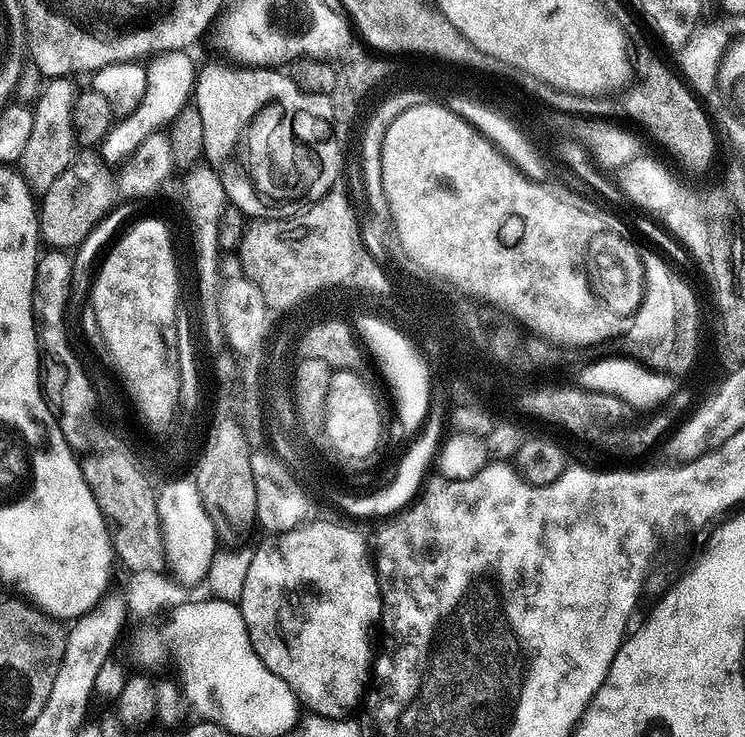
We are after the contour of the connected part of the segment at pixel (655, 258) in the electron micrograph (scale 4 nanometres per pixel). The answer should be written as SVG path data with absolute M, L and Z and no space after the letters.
M650 249L644 254L641 263L645 265L646 270L654 272L654 274L645 272L644 298L656 306L637 311L635 321L628 326L622 337L625 353L656 371L680 376L693 366L697 356L700 355L700 349L694 343L698 337L692 325L694 319L692 298L688 292L682 290L682 284L673 275L671 263L664 261L657 251Z

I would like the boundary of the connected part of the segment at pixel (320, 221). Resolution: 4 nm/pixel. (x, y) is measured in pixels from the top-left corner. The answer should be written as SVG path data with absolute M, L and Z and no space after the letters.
M339 190L328 192L311 208L305 208L298 218L286 220L261 220L253 219L252 224L244 232L240 240L240 268L239 271L258 290L262 290L262 298L269 309L292 304L300 296L309 293L315 297L319 290L330 289L331 281L342 280L352 267L352 252L350 245L356 233L362 230L361 225L356 222L356 212L348 201L348 196Z

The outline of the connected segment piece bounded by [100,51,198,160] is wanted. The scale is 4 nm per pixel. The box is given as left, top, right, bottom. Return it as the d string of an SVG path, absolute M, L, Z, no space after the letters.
M185 51L166 52L149 59L146 66L146 94L143 95L138 109L117 121L105 137L104 143L100 146L101 155L105 159L129 155L146 137L157 135L180 115L185 104L191 99L198 78L198 70L194 68L194 62L188 55L190 54Z

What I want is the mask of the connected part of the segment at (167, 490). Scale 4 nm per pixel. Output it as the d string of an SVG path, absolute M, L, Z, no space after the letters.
M193 479L172 480L164 489L156 492L156 505L160 529L164 535L164 563L171 579L179 585L203 585L210 570L211 560L218 551L214 522L200 501L198 487Z

